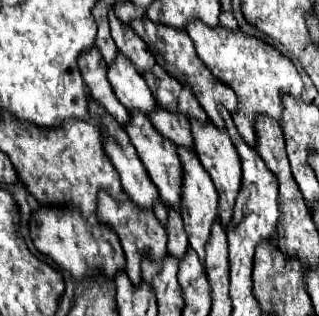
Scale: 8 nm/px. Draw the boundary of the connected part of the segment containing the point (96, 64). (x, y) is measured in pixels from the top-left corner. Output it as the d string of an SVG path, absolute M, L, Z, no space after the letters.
M94 47L94 51L88 51L84 55L80 55L80 71L82 71L82 77L84 77L84 83L90 91L90 97L102 105L106 109L108 115L112 115L122 129L126 129L128 121L130 121L130 113L126 111L126 107L122 107L122 103L118 103L112 87L110 87L110 81L106 77L106 63L100 55L100 51Z

